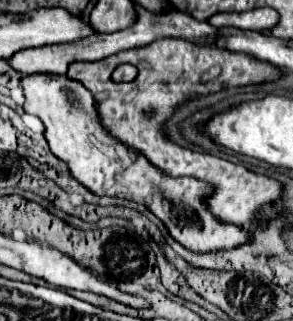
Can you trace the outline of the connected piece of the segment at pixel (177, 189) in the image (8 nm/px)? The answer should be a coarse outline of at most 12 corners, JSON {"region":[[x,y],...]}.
{"region":[[26,74],[24,112],[98,196],[144,204],[198,252],[246,230],[206,210],[208,184],[172,180],[100,124],[64,74]]}

